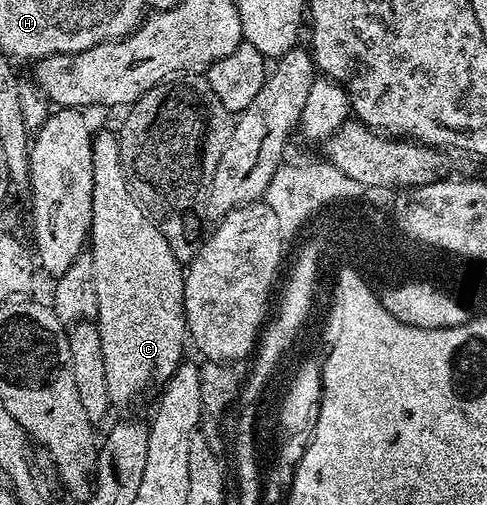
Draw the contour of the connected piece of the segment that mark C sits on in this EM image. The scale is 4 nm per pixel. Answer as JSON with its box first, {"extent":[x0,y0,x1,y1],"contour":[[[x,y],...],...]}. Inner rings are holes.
{"extent":[88,133,187,406],"contour":[[[110,133],[93,134],[92,147],[92,223],[88,251],[94,264],[94,282],[98,296],[96,324],[100,331],[100,347],[104,347],[104,371],[108,378],[111,406],[126,405],[138,397],[153,381],[165,383],[184,360],[182,344],[187,344],[184,299],[184,267],[172,255],[168,239],[158,230],[150,214],[138,204],[126,173],[122,170],[119,138]]]}

